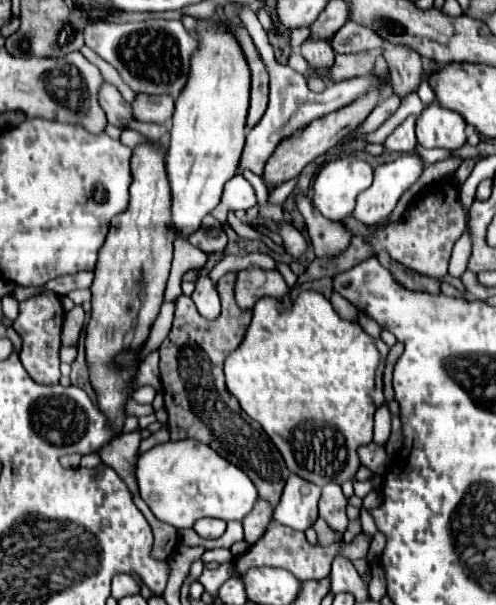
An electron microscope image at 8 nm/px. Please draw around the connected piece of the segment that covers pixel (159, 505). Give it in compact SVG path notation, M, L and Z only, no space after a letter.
M192 438L158 444L144 452L136 464L136 480L152 514L174 528L192 528L200 518L244 520L258 500L256 486L240 468Z

